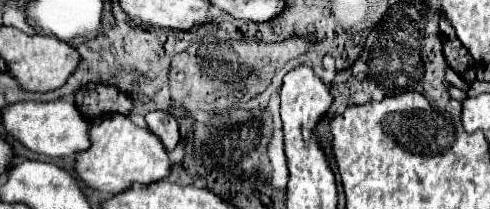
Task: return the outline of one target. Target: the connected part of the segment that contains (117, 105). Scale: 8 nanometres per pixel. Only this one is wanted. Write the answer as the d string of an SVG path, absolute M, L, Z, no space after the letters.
M88 84L76 94L76 104L80 112L94 120L110 114L128 116L132 110L132 98L110 84Z

